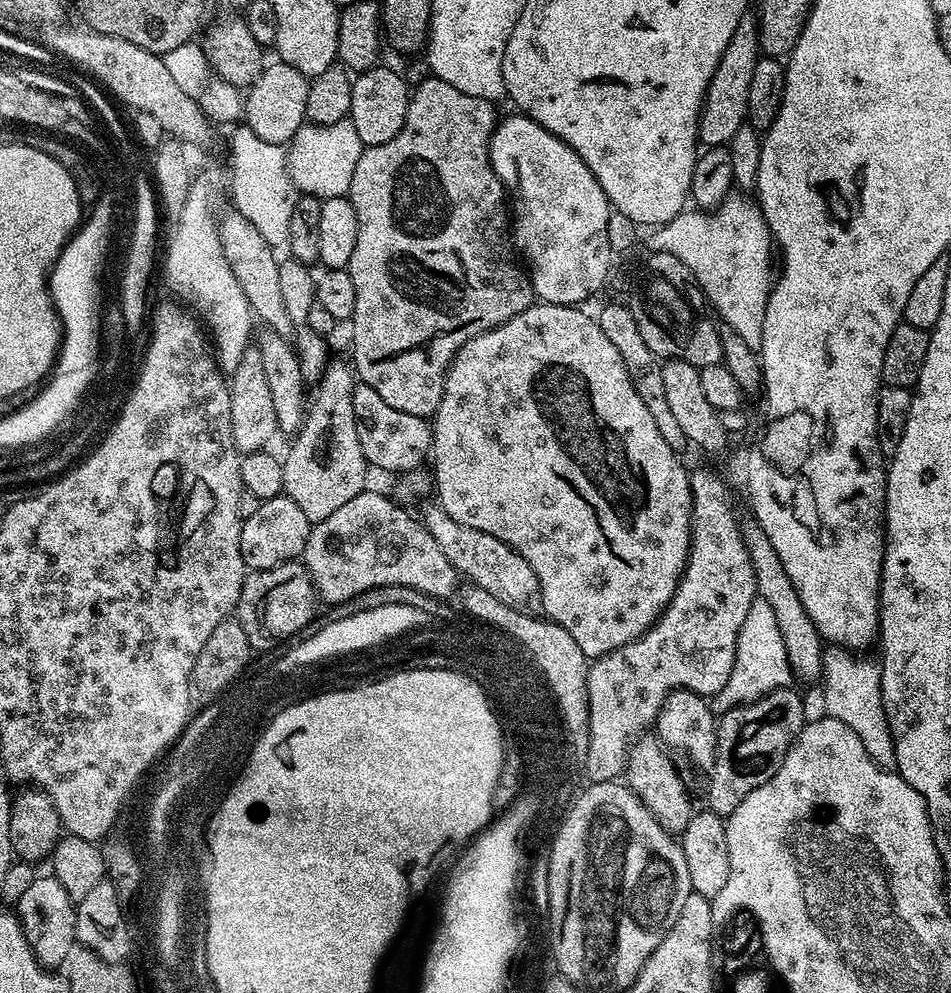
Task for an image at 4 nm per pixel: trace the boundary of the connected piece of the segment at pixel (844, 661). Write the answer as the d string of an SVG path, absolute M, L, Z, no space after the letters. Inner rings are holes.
M839 646L825 647L823 711L845 726L850 726L850 730L858 734L862 746L866 746L866 754L870 754L870 758L879 768L892 770L896 767L896 751L882 702L880 666L875 659L867 660L864 656L867 655Z

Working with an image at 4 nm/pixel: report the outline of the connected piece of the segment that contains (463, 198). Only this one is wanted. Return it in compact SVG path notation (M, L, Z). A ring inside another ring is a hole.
M429 75L420 85L411 89L408 98L408 113L406 122L402 122L402 130L390 138L390 142L382 142L378 146L367 146L363 149L358 164L354 169L353 181L350 182L347 197L352 201L354 214L358 218L358 242L354 246L354 254L350 254L347 269L354 282L354 314L350 321L352 327L352 356L351 363L359 379L386 406L394 406L394 410L402 410L402 414L414 414L425 418L435 417L444 393L444 375L452 364L457 350L470 338L483 332L494 330L510 318L522 314L534 302L532 281L525 269L516 265L513 245L510 243L510 208L504 205L506 189L498 174L492 169L488 147L492 141L492 131L498 123L498 115L493 101L483 100L470 94L462 94L462 90L454 90L437 76Z

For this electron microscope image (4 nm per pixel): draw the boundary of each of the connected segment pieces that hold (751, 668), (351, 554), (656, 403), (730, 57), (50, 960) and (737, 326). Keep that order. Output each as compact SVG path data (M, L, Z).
M755 599L746 614L746 620L742 622L742 628L738 634L736 643L736 657L734 666L730 670L728 681L722 690L711 697L710 703L717 713L723 714L739 704L749 704L758 698L770 694L779 688L789 687L793 683L792 667L786 658L786 645L782 642L782 633L778 630L778 622L774 619L774 610L762 599Z
M371 490L359 492L339 510L334 510L330 518L313 523L312 533L304 547L302 563L310 574L319 599L328 606L346 602L354 598L354 594L362 594L362 590L395 584L422 590L427 596L448 598L458 581L456 567L448 561L446 554L442 554L442 550L438 550L438 542L434 542L430 530L426 530L417 517L415 520L408 516L406 509L391 504L382 493Z
M627 303L608 304L601 310L600 316L595 317L595 322L606 334L609 342L618 349L618 354L622 362L626 365L626 374L630 374L630 382L634 382L634 390L638 390L638 398L650 410L650 415L654 417L654 422L658 425L658 434L666 438L666 442L676 452L683 453L684 447L689 447L690 441L686 434L682 434L682 426L678 426L673 412L670 411L670 405L666 402L666 389L662 383L662 363L661 357L652 353L650 346L646 346L646 341L642 339L642 334L638 330L638 322L634 322L634 314L629 310Z
M746 14L741 18L738 26L735 27L733 37L730 38L729 45L726 46L726 50L722 50L722 58L714 70L714 78L710 78L710 86L704 95L704 107L700 109L700 135L698 140L701 145L731 145L732 138L737 134L741 126L744 126L747 119L751 75L754 74L754 68L762 54L756 21L757 19L750 14Z
M51 874L37 875L36 881L26 889L26 894L14 906L26 942L30 950L38 958L38 962L49 970L56 970L71 957L77 947L76 939L76 904L62 890L55 876Z
M737 194L729 195L714 211L685 210L676 215L670 223L653 229L646 242L651 251L673 254L683 262L695 278L705 299L716 311L717 317L739 336L751 348L759 349L762 340L762 324L765 321L766 302L769 300L772 285L770 274L770 250L772 251L771 232L757 203L752 203Z

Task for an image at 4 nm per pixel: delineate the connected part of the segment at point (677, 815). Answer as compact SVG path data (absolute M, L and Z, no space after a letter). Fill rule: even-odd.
M648 739L637 740L628 751L626 783L669 834L679 834L684 831L686 822L690 822L692 817L694 811L692 796L688 793L688 788L684 785L684 780L680 777L675 762L667 756L669 753L666 751L665 745L661 744L659 739Z

